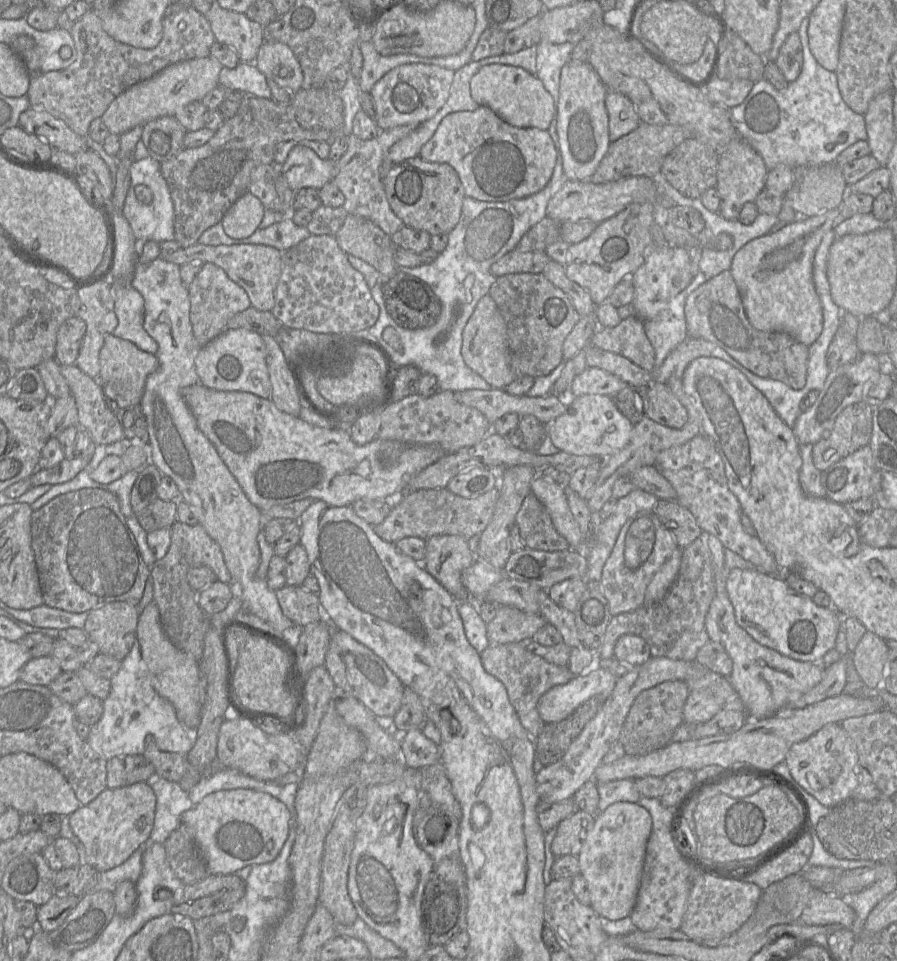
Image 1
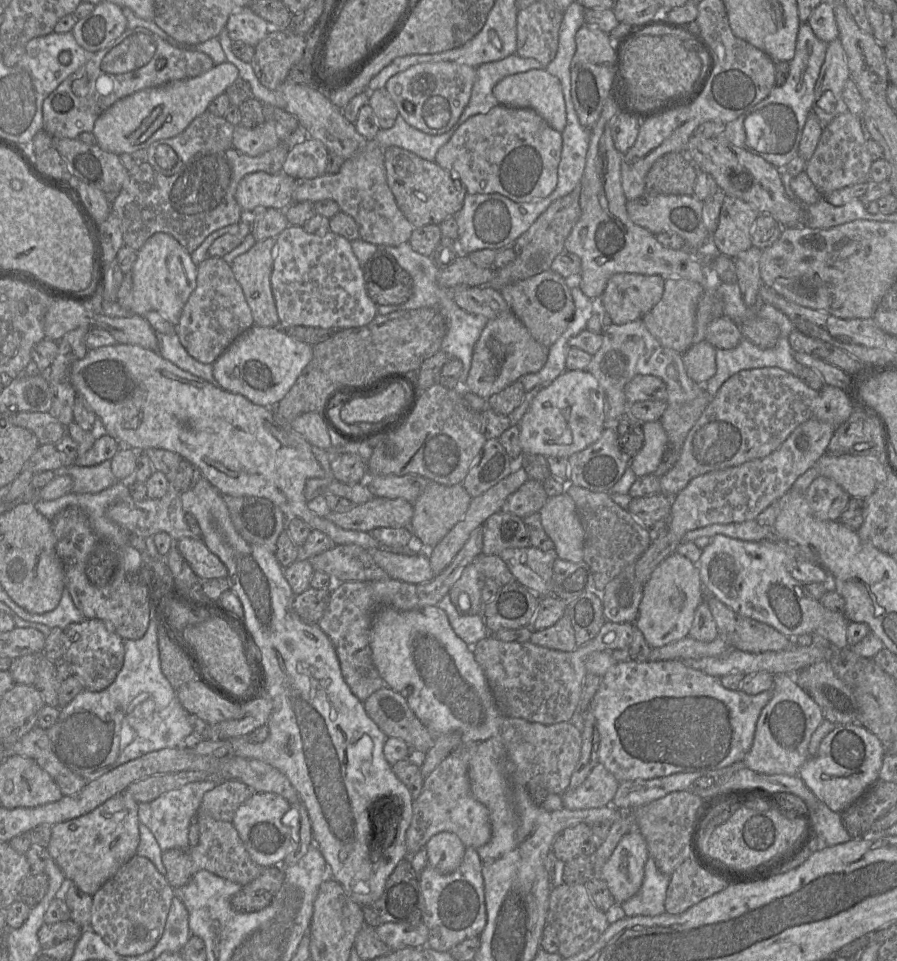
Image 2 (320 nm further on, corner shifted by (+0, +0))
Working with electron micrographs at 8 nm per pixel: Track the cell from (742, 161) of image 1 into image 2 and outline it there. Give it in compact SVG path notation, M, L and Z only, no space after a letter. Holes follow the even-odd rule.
M726 195L718 227L712 235L712 242L718 253L736 258L752 247L752 231L759 215L753 205Z

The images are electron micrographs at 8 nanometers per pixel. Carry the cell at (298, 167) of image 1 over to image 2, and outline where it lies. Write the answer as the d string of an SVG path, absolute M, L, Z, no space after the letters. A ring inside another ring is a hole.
M283 171L277 174L253 172L241 179L235 198L244 213L251 213L256 207L286 210L293 203L295 181Z

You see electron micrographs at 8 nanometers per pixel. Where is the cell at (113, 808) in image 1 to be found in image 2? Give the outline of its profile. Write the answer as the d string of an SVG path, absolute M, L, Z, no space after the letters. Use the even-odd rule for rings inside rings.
M119 793L93 811L51 827L51 838L46 849L67 881L74 883L81 891L92 896L122 865L136 855L140 842L138 804L128 794Z

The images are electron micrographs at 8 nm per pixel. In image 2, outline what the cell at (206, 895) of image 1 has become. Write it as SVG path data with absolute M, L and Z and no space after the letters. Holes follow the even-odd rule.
M282 866L265 868L253 881L232 896L231 906L239 913L252 913L270 905L284 882Z

